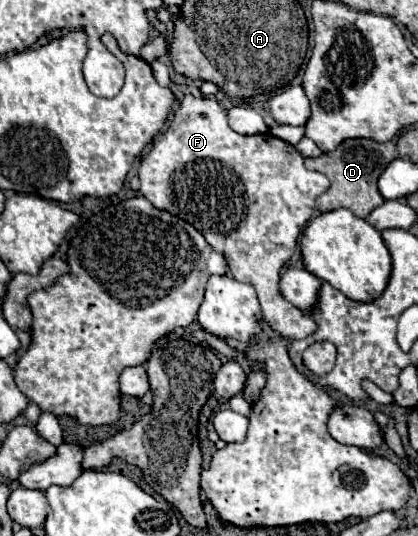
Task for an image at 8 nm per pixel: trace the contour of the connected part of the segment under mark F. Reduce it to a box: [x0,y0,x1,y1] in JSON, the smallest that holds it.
[138,94,330,340]

